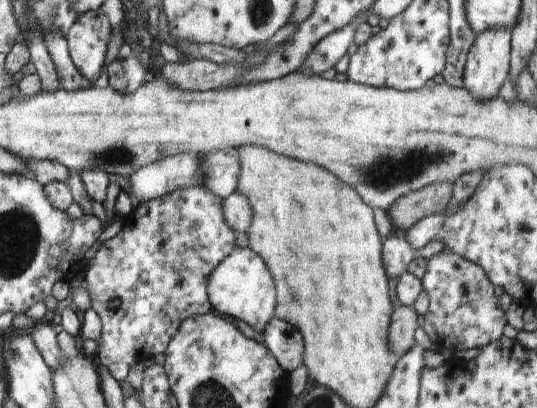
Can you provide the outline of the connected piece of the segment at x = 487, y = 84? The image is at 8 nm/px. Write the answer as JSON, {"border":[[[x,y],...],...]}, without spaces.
{"border":[[[492,27],[476,35],[468,51],[463,74],[463,86],[478,100],[488,100],[498,95],[500,87],[509,74],[511,59],[511,30]]]}

